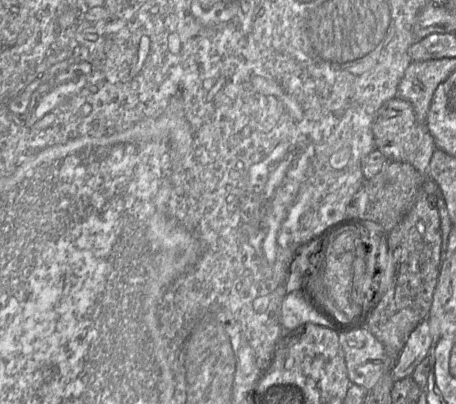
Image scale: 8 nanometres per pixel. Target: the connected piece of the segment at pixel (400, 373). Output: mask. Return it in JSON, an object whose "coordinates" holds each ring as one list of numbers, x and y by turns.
{"coordinates":[[427,319,410,334,392,368,394,381,411,377,418,364,427,357,432,338]]}

